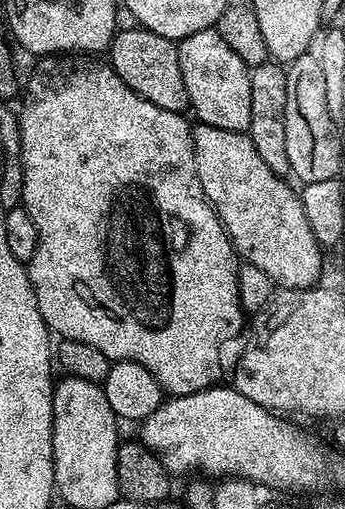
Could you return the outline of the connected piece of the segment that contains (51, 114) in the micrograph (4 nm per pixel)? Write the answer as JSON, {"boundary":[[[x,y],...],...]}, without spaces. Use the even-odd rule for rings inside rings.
{"boundary":[[[65,52],[55,56],[44,56],[39,59],[40,62],[32,70],[32,75],[28,78],[28,87],[23,87],[22,98],[24,94],[24,107],[19,107],[18,117],[20,120],[20,135],[22,136],[22,160],[24,161],[24,196],[22,205],[24,211],[34,220],[34,228],[38,228],[38,252],[26,263],[28,279],[34,288],[34,296],[38,300],[38,312],[42,312],[42,320],[48,325],[49,331],[53,335],[61,334],[59,337],[64,340],[78,340],[90,344],[90,348],[98,348],[108,359],[117,362],[137,362],[158,380],[161,390],[172,396],[182,394],[193,394],[199,390],[206,390],[209,386],[217,381],[220,374],[220,342],[227,338],[232,338],[244,326],[245,311],[240,309],[240,297],[238,296],[238,272],[241,263],[238,261],[238,255],[232,246],[232,241],[228,238],[228,233],[224,231],[224,225],[220,223],[220,217],[216,215],[212,208],[212,203],[205,200],[198,193],[198,183],[196,180],[196,157],[194,156],[194,144],[192,143],[192,126],[190,122],[184,119],[183,113],[175,110],[167,110],[150,100],[134,93],[126,83],[121,80],[112,70],[107,61],[101,60],[96,56],[77,56],[72,52]]]}

